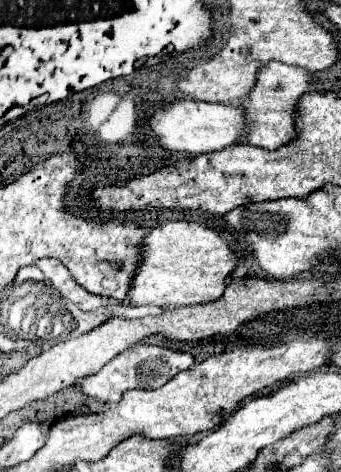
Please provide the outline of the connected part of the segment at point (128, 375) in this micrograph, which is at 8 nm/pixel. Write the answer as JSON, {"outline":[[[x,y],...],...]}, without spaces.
{"outline":[[[135,344],[133,348],[127,348],[121,354],[117,354],[113,360],[109,360],[97,374],[87,376],[81,384],[81,390],[87,396],[93,396],[101,402],[117,404],[121,400],[123,392],[133,390],[133,388],[141,388],[141,390],[161,388],[179,372],[189,370],[193,366],[193,362],[195,360],[189,352],[175,352],[175,350],[167,350],[167,348],[151,346],[151,344]]]}

